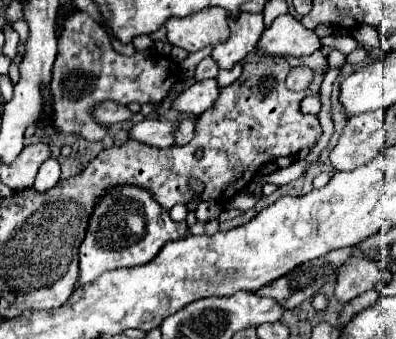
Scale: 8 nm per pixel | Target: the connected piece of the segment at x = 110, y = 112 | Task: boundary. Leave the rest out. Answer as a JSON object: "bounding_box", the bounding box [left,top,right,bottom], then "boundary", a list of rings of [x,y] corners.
{"bounding_box":[93,102,133,124],"boundary":[[[99,102],[95,104],[93,108],[93,118],[95,122],[99,124],[113,124],[113,122],[123,122],[123,120],[129,120],[133,114],[125,108],[125,106],[119,106],[115,102]]]}

